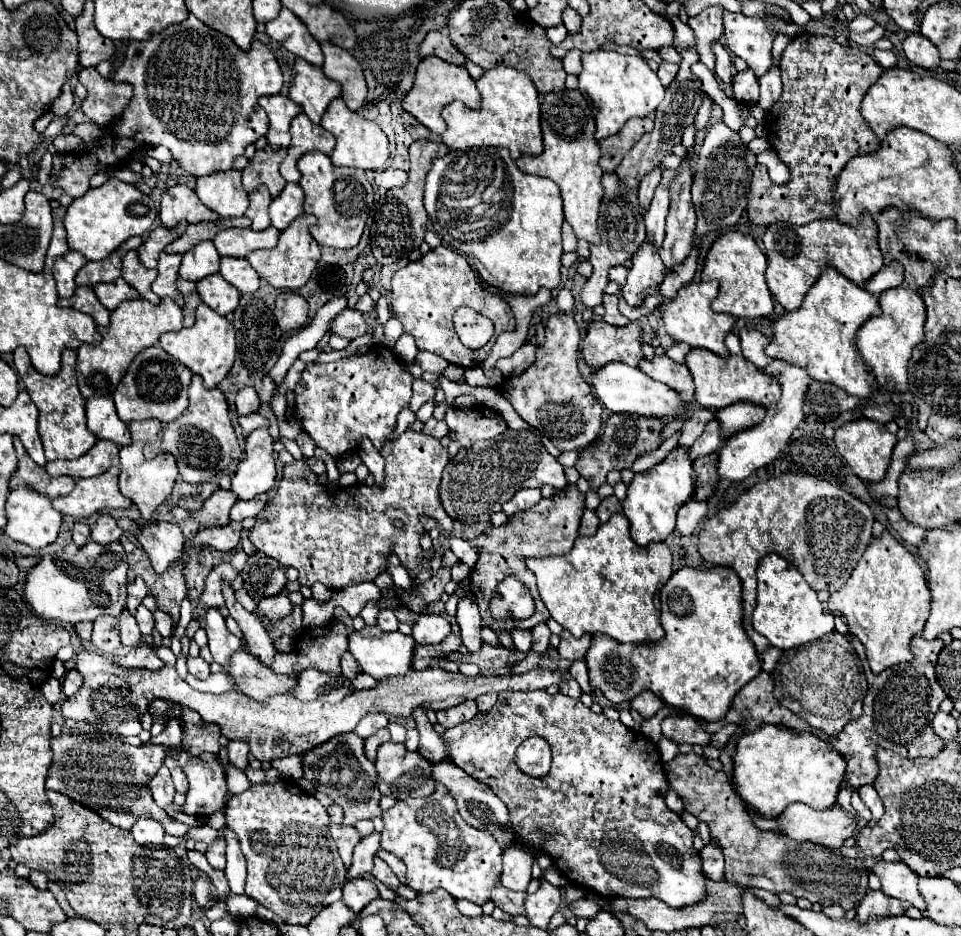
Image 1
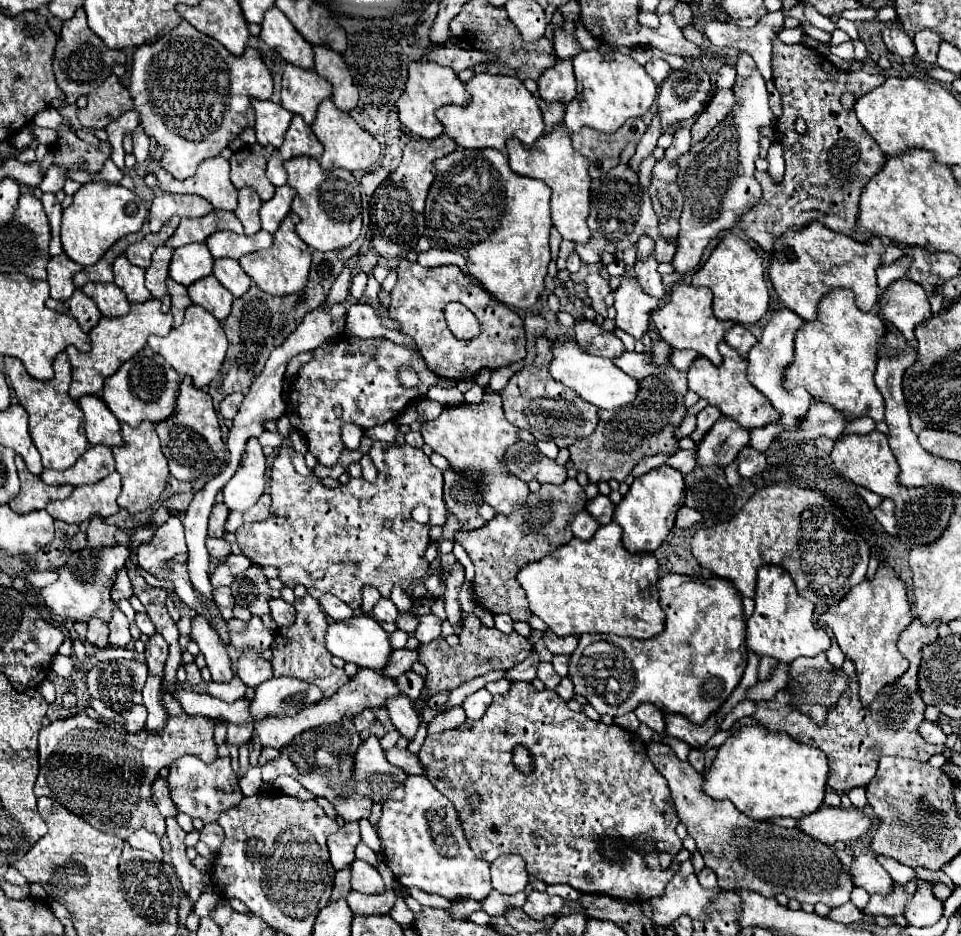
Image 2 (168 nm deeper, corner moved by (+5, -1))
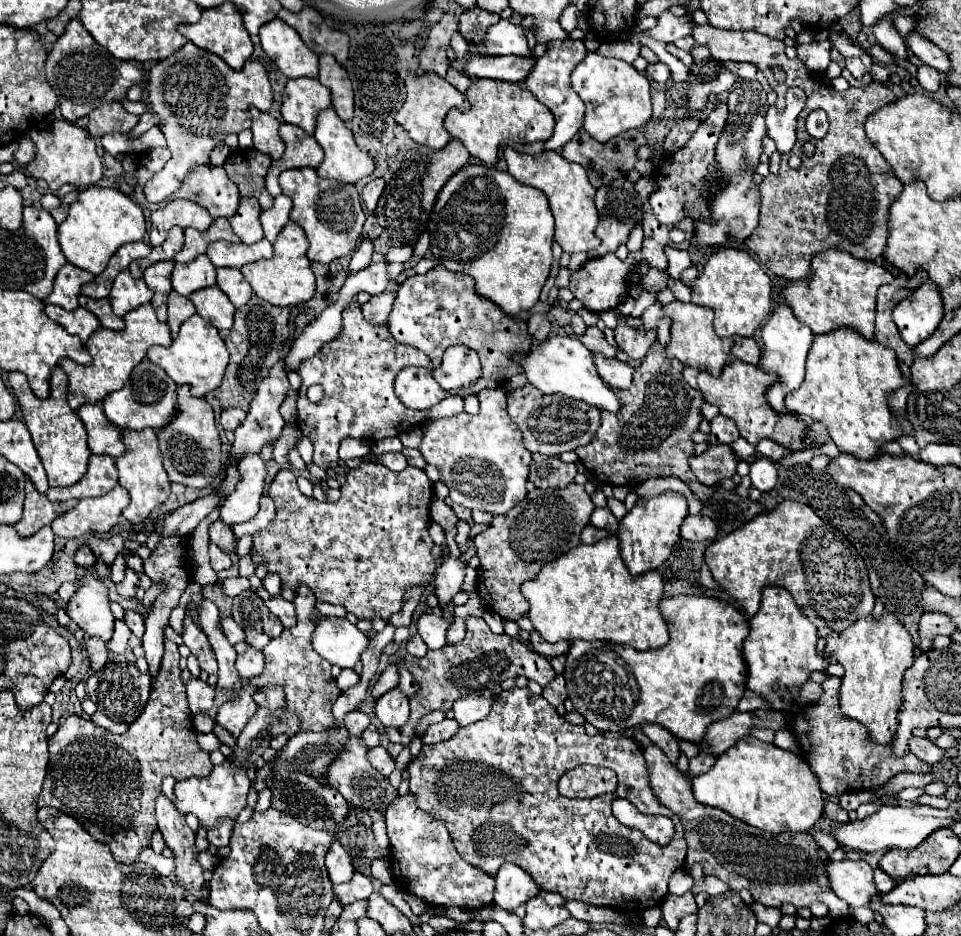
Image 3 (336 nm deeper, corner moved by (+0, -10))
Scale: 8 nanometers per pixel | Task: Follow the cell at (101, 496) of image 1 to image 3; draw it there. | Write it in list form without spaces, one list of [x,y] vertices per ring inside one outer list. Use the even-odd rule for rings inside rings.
[[[115,486],[111,492],[97,498],[83,498],[79,504],[57,516],[51,524],[53,532],[63,538],[79,538],[87,532],[109,532],[121,518],[121,512],[129,504],[129,494],[123,486]]]

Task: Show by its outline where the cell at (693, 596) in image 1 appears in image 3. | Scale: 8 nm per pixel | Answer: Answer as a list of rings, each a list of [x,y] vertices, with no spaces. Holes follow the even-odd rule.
[[[671,596],[661,600],[671,640],[657,650],[635,650],[615,642],[573,640],[565,682],[575,710],[603,732],[623,732],[655,722],[679,740],[699,744],[709,724],[731,716],[745,692],[743,642],[749,622],[733,604],[711,596]]]

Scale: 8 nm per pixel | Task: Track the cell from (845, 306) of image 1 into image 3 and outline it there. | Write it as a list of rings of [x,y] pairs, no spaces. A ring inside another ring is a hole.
[[[843,326],[815,336],[807,356],[805,380],[801,388],[787,394],[785,404],[799,416],[823,422],[841,452],[869,460],[881,452],[883,442],[911,434],[911,424],[893,420],[887,406],[889,392],[903,384],[907,380],[899,376],[895,350]]]

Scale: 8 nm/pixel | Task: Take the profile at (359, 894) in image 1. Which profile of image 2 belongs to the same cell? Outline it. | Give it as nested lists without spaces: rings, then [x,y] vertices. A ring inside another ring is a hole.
[[[380,861],[377,869],[387,872],[386,891],[380,895],[366,895],[366,893],[358,893],[358,891],[350,891],[346,901],[354,913],[388,915],[390,909],[394,907],[394,903],[396,903],[395,877],[385,861]]]

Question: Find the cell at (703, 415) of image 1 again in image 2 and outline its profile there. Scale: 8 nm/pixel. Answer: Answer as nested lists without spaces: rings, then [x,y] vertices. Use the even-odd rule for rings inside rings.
[[[708,405],[706,409],[702,409],[702,411],[698,413],[698,425],[696,425],[696,431],[692,433],[692,439],[694,439],[696,443],[700,443],[702,437],[712,429],[712,425],[714,425],[720,417],[722,417],[722,413],[720,413],[718,407],[714,407],[714,405]]]

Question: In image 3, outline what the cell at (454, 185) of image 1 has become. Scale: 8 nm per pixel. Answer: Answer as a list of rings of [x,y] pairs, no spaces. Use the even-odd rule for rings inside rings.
[[[467,164],[447,180],[435,202],[431,220],[431,252],[451,272],[475,278],[475,290],[493,300],[509,316],[539,302],[553,262],[553,214],[541,190],[515,182],[493,166]]]

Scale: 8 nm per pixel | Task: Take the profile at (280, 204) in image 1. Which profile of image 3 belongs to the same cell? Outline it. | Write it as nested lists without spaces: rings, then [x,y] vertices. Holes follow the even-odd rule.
[[[281,194],[281,196],[275,196],[275,204],[273,204],[271,210],[263,210],[261,212],[261,226],[263,226],[265,238],[269,242],[275,242],[275,238],[279,236],[279,232],[289,222],[291,208],[293,208],[291,198],[285,196],[285,194]]]

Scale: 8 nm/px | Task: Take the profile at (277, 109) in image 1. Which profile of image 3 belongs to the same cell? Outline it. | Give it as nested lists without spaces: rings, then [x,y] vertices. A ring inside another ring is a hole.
[[[251,108],[251,132],[253,132],[253,146],[263,152],[269,154],[273,160],[279,160],[285,152],[285,142],[279,136],[279,126],[281,122],[277,118],[273,118],[269,112],[261,112],[257,108]]]

